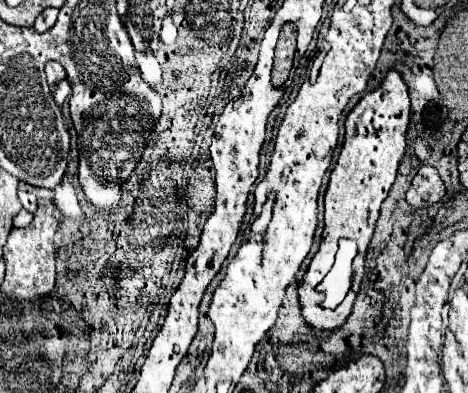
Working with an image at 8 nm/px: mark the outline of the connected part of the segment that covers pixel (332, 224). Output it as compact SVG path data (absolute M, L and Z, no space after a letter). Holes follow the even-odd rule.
M396 71L388 73L388 77L382 81L380 89L366 93L346 117L344 147L342 147L336 167L330 173L330 183L328 183L328 191L324 197L326 225L324 225L322 243L320 243L318 253L312 257L312 261L306 269L304 279L298 285L302 317L304 317L306 325L310 325L316 331L338 331L340 327L344 327L348 315L352 313L352 305L356 301L358 287L360 287L360 281L364 275L364 259L366 259L368 245L374 235L380 205L388 197L388 191L394 183L400 159L404 157L408 121L410 121L410 97L408 97L408 89L406 89L402 77ZM342 237L356 239L360 253L354 261L356 275L354 275L354 285L352 285L350 293L334 311L330 311L330 309L322 309L318 305L322 295L316 293L316 285L322 281L322 277L332 267L334 255L338 249L338 239L342 239Z

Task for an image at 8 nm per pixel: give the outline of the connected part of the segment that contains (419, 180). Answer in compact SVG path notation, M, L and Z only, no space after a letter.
M420 167L406 193L406 201L412 207L422 209L422 207L430 207L432 203L440 201L444 193L446 189L444 189L444 183L438 171L434 167Z

